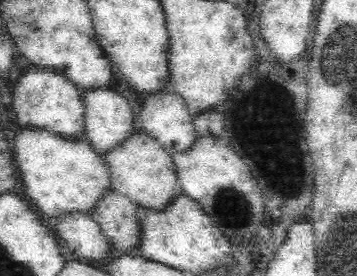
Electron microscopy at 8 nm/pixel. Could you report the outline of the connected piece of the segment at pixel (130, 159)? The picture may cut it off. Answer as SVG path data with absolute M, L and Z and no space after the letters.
M144 129L130 132L124 142L99 156L110 177L111 188L130 197L137 205L161 209L180 192L171 154Z

